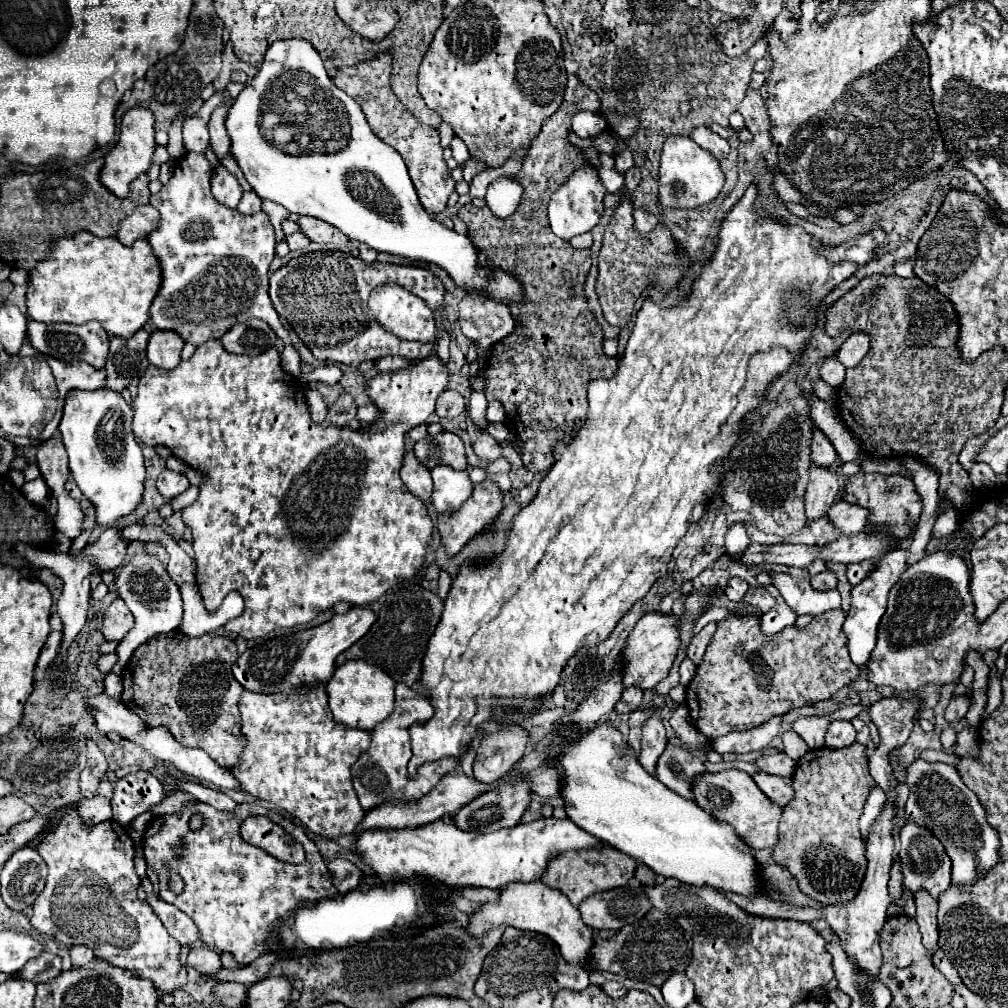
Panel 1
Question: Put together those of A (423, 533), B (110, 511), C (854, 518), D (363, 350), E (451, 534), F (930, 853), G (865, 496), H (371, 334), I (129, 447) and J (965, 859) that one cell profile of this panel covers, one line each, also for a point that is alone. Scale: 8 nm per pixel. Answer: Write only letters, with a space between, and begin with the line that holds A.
A
B I
C
D H
E
F
G
J

